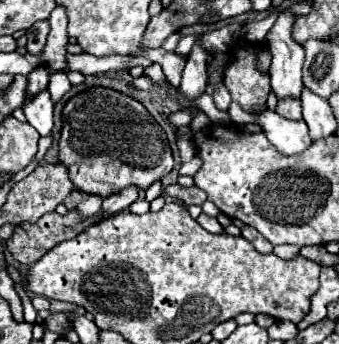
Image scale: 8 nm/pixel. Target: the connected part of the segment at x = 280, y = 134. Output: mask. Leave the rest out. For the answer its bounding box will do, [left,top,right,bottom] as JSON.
[228,102,312,156]

